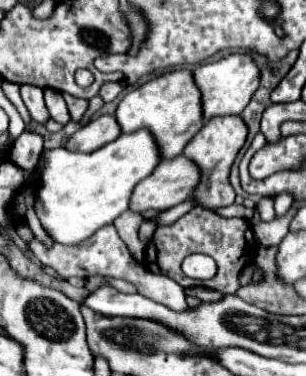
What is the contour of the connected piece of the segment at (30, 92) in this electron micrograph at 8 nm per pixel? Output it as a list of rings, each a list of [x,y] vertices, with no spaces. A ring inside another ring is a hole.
[[[23,85],[21,87],[21,97],[25,101],[25,107],[27,107],[31,119],[41,123],[41,125],[45,125],[51,115],[49,115],[49,111],[45,107],[45,101],[43,101],[43,89],[31,87],[31,85]]]

